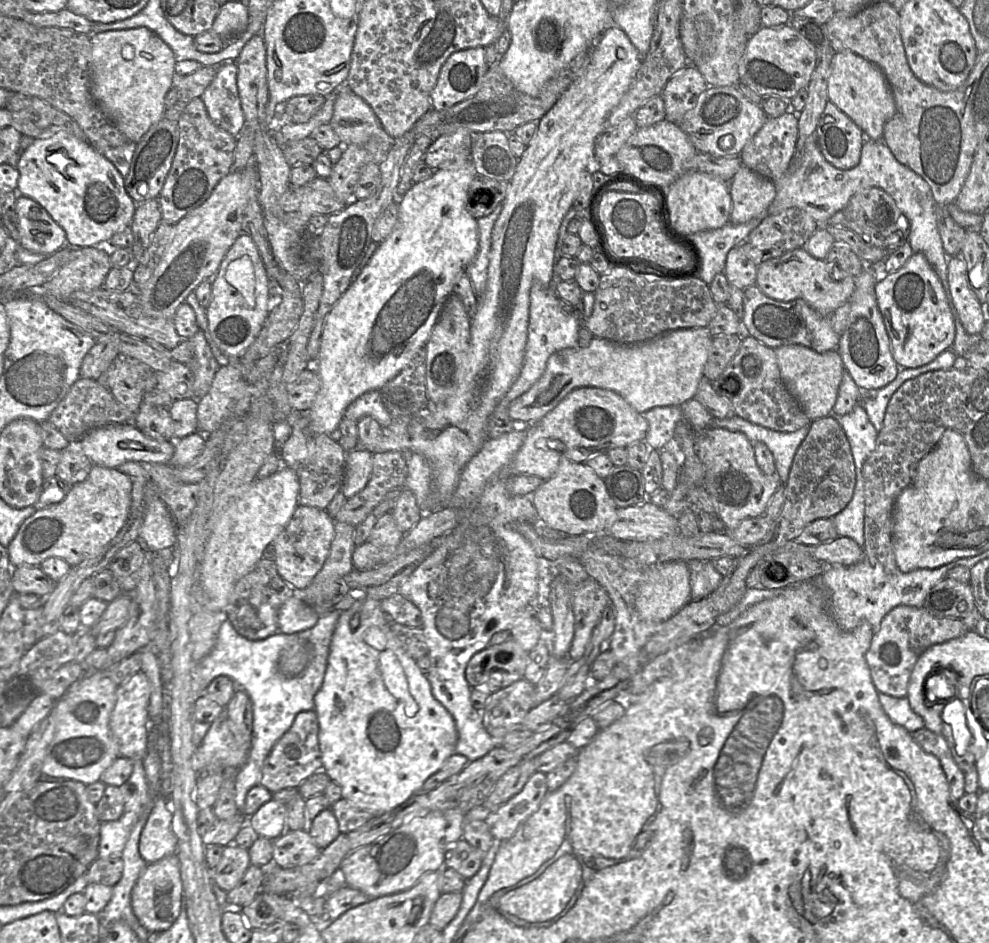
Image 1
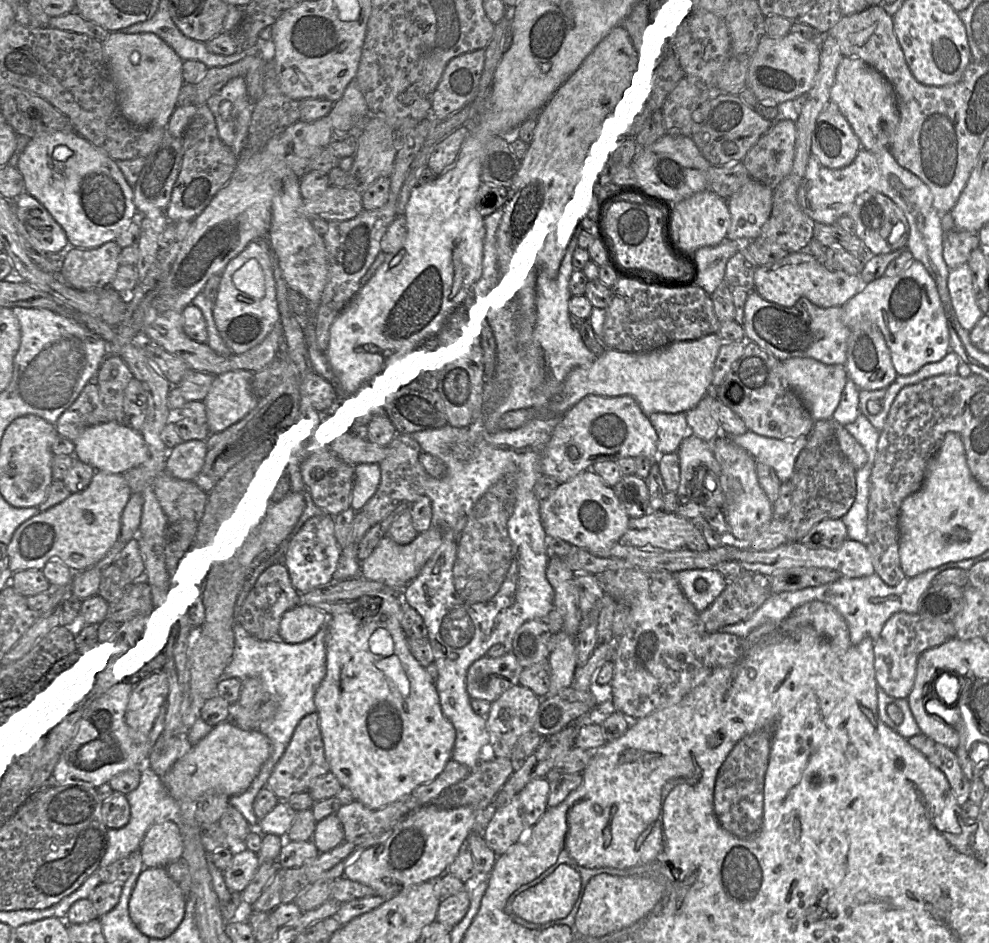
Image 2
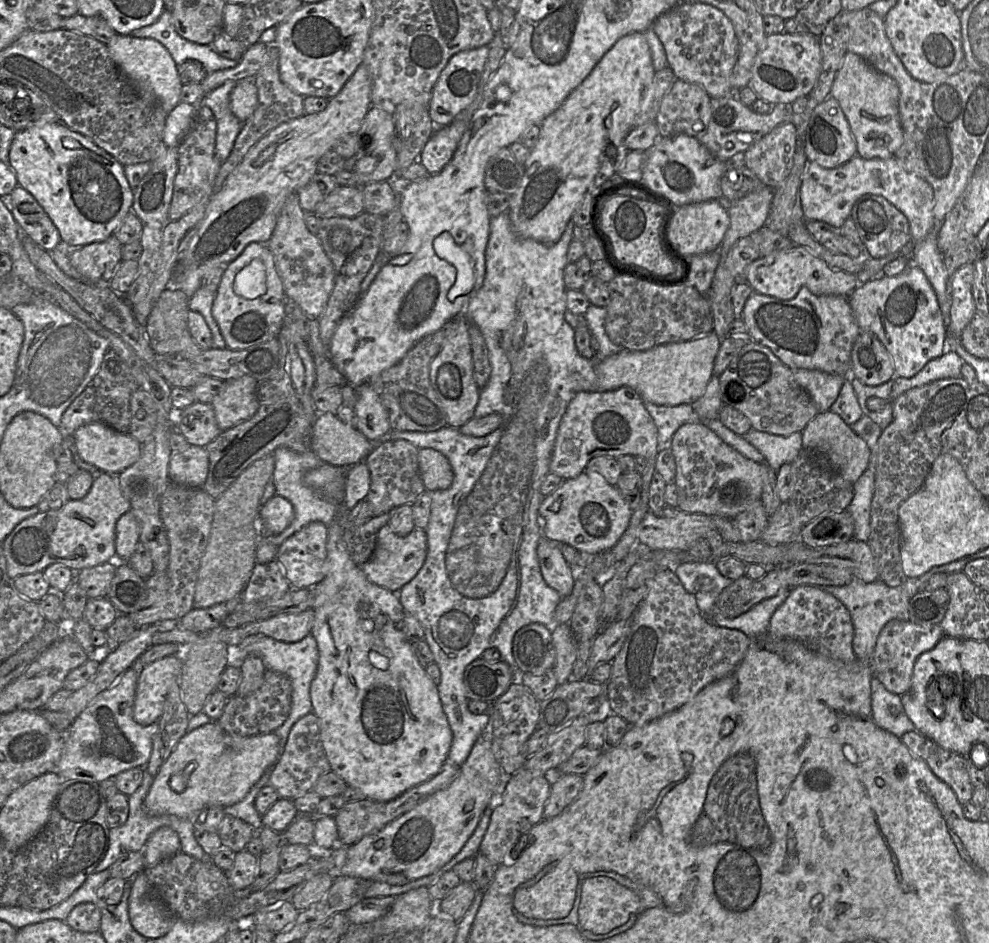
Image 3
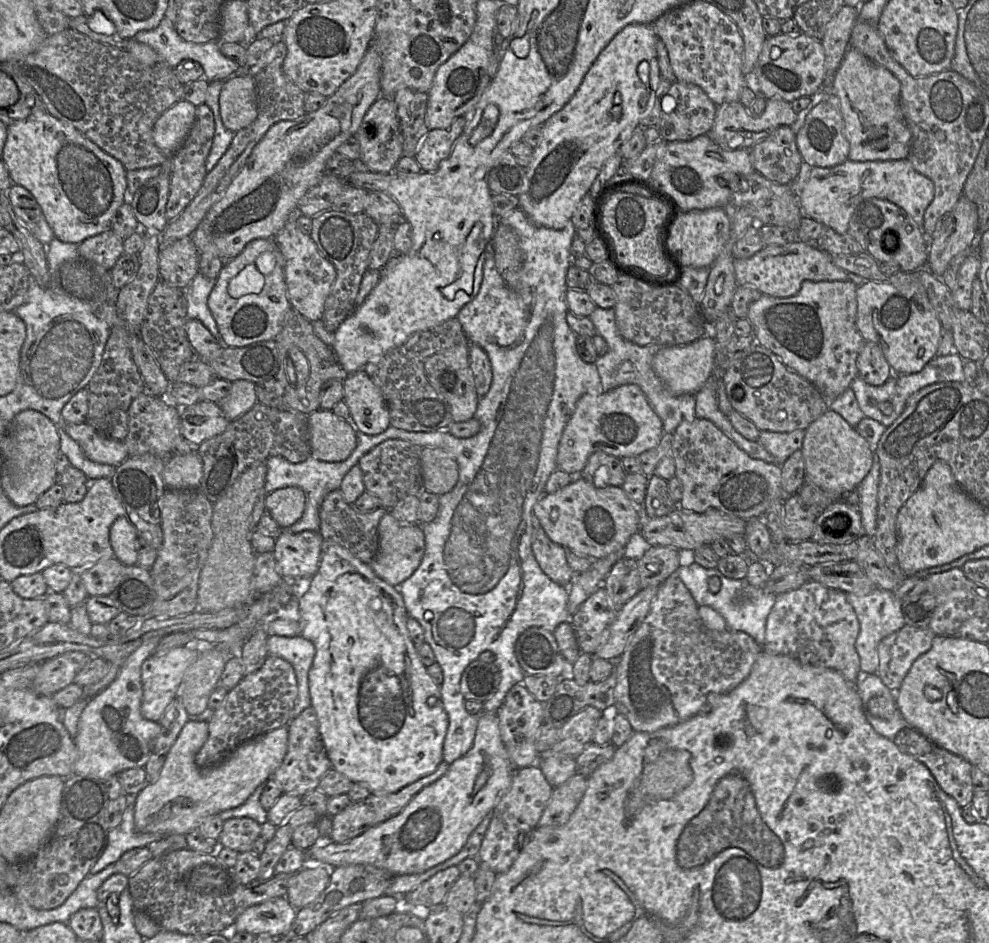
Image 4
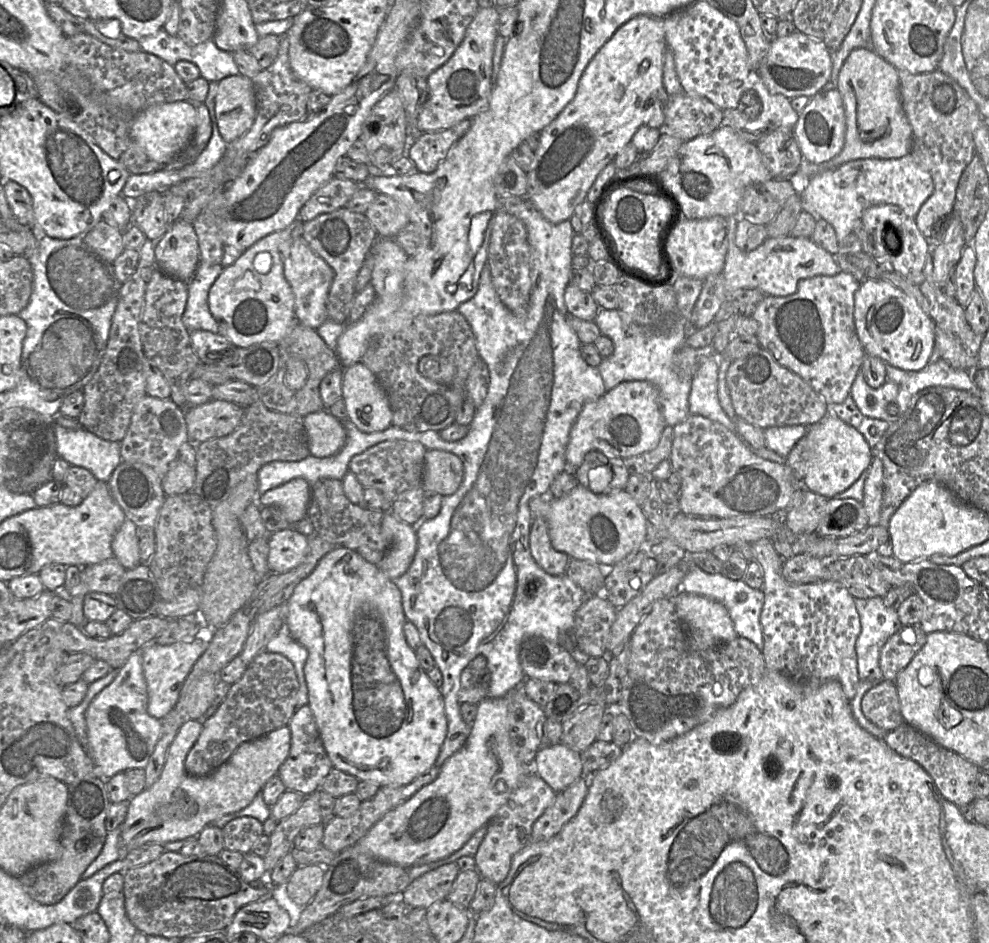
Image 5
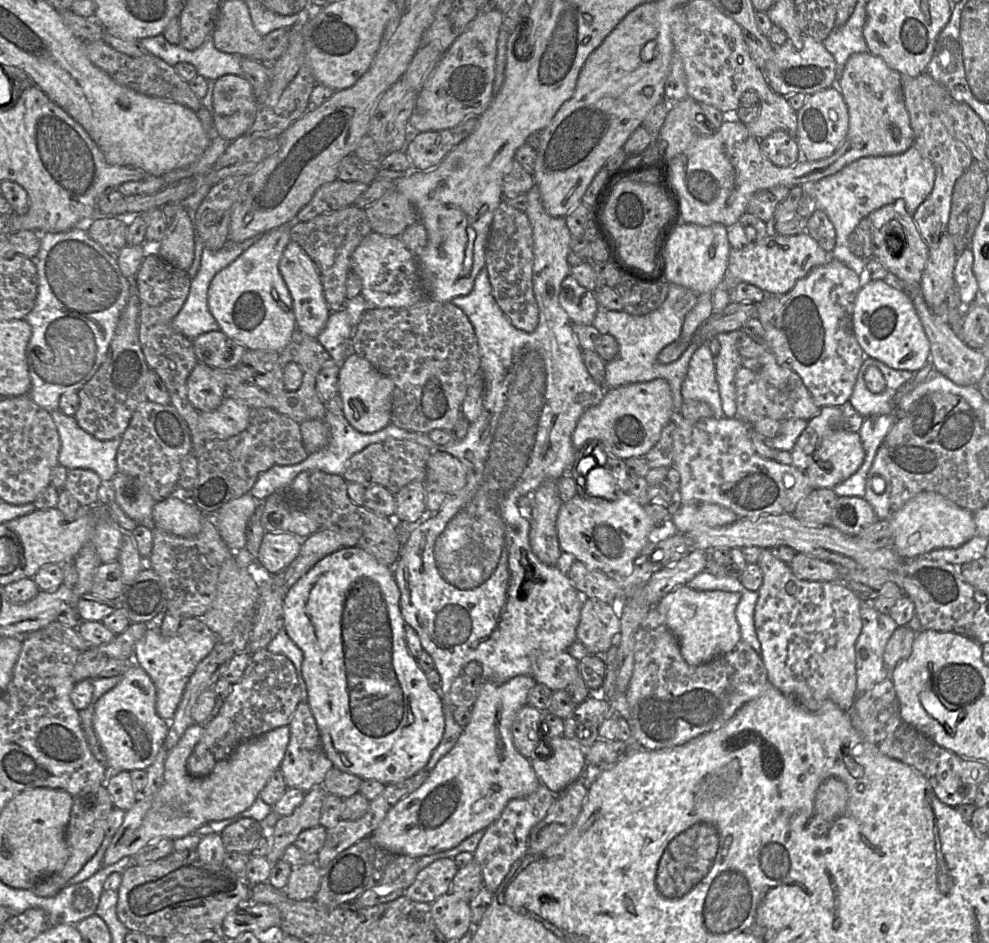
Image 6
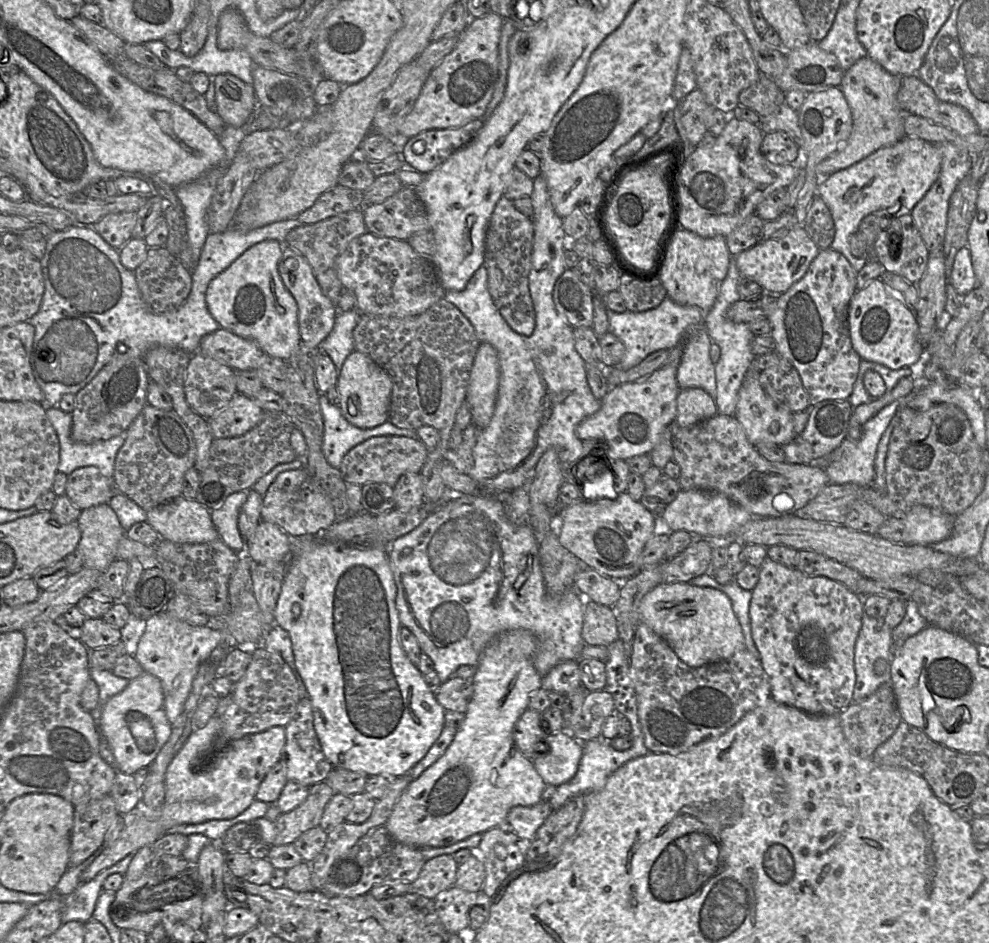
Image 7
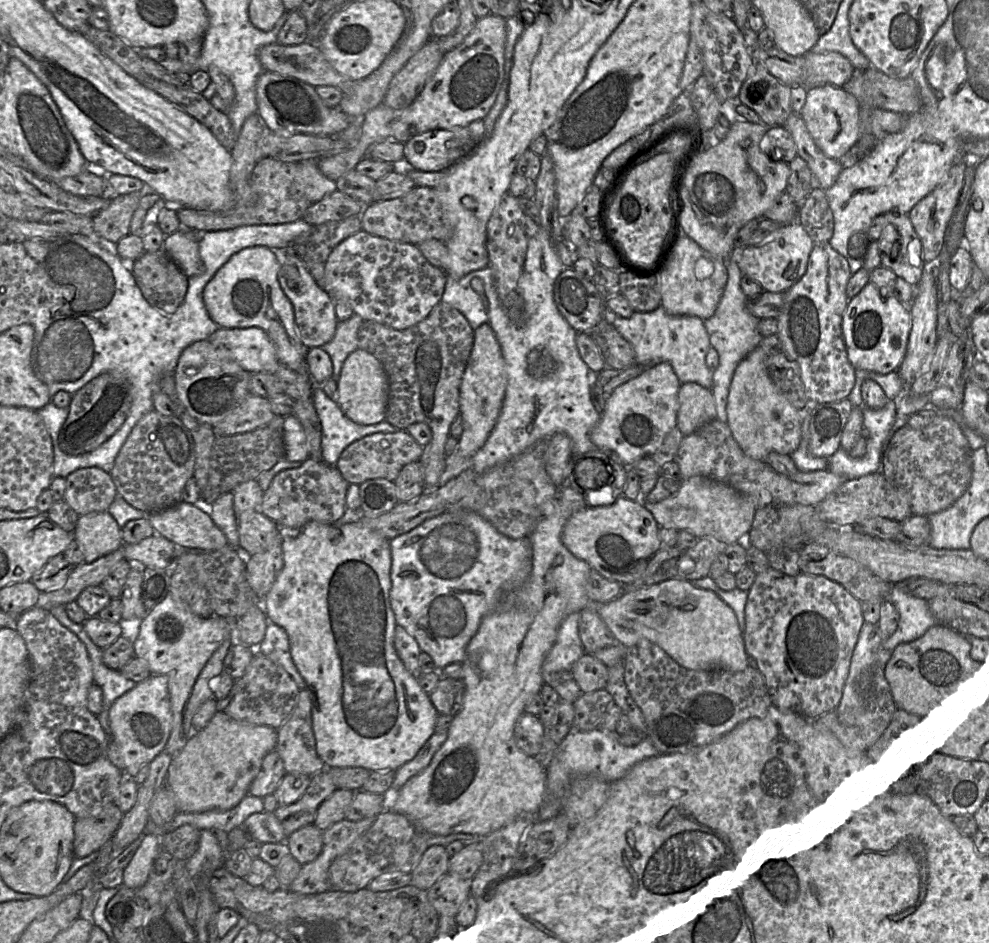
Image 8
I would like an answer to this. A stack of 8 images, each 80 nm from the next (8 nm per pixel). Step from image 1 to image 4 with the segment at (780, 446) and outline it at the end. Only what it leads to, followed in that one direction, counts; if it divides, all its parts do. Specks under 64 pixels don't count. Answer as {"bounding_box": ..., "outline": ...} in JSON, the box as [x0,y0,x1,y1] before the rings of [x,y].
{"bounding_box":[758,430,805,465],"outline":[[[805,430],[789,433],[761,431],[758,443],[776,459],[776,465],[783,463],[797,450],[802,449]]]}

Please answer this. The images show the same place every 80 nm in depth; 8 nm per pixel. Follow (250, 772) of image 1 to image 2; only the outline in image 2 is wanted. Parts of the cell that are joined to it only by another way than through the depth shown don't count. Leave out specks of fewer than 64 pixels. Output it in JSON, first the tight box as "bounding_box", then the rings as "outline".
{"bounding_box":[220,622,326,829],"outline":[[[237,622],[232,626],[232,630],[234,634],[233,653],[220,676],[220,681],[227,678],[237,678],[242,682],[246,678],[257,678],[265,693],[278,702],[275,715],[261,723],[258,729],[271,742],[271,754],[268,760],[263,764],[249,788],[229,799],[229,804],[241,813],[253,829],[256,829],[259,819],[254,813],[253,802],[258,792],[266,787],[267,781],[283,755],[299,721],[304,716],[316,712],[314,695],[326,672],[325,627],[321,626],[298,643],[286,643],[277,638],[272,640],[257,639]]]}

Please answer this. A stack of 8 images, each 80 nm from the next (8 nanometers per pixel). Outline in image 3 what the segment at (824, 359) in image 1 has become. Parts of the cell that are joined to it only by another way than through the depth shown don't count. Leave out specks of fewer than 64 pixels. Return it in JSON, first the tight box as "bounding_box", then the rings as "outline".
{"bounding_box":[792,369,848,413],"outline":[[[796,369],[792,371],[796,382],[811,396],[819,413],[830,410],[844,381],[848,379],[848,377],[819,370]]]}

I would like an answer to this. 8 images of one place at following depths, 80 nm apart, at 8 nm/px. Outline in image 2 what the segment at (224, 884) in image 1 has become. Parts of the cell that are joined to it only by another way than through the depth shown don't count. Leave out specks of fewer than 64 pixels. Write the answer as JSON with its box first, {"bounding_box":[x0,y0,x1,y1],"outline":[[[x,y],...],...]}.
{"bounding_box":[223,845,260,893],"outline":[[[245,845],[231,851],[233,857],[230,865],[223,871],[223,877],[232,893],[240,893],[253,879],[260,861],[257,854],[247,850]]]}

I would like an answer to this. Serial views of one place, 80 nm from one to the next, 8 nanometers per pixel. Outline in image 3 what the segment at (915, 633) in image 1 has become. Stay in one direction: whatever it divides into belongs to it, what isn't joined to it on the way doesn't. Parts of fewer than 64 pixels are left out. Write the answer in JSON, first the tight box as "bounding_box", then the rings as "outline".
{"bounding_box":[871,620,944,695],"outline":[[[890,620],[885,624],[878,636],[871,659],[874,676],[888,691],[903,695],[911,686],[913,668],[917,658],[922,653],[934,648],[943,636],[944,632],[940,624],[920,626],[910,621]]]}

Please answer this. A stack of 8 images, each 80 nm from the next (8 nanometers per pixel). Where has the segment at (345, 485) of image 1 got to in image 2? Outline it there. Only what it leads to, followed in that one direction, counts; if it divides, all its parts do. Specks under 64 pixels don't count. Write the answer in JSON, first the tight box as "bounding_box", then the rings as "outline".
{"bounding_box":[350,463,380,512],"outline":[[[377,463],[354,465],[354,479],[350,493],[350,509],[358,512],[374,494],[380,480],[380,468]]]}

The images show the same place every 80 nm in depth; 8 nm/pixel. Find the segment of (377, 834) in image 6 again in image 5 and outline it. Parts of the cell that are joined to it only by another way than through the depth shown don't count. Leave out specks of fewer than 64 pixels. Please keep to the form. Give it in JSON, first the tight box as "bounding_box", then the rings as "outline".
{"bounding_box":[352,694,531,869],"outline":[[[509,694],[501,698],[487,697],[484,700],[482,700],[477,705],[478,709],[476,717],[471,725],[471,732],[465,745],[442,764],[437,778],[433,782],[423,786],[408,800],[401,803],[392,810],[388,811],[378,822],[374,824],[374,826],[365,834],[365,836],[362,837],[352,847],[356,847],[356,850],[358,850],[359,852],[374,857],[378,860],[389,862],[409,869],[413,866],[429,864],[450,856],[451,854],[458,851],[461,847],[463,847],[478,829],[480,829],[483,826],[487,826],[488,822],[491,820],[491,818],[494,816],[497,810],[504,803],[506,803],[506,801],[509,799],[513,791],[519,786],[525,774],[531,771],[531,768],[528,768],[527,766],[523,765],[517,759],[513,752],[513,748],[508,733],[508,707]]]}

